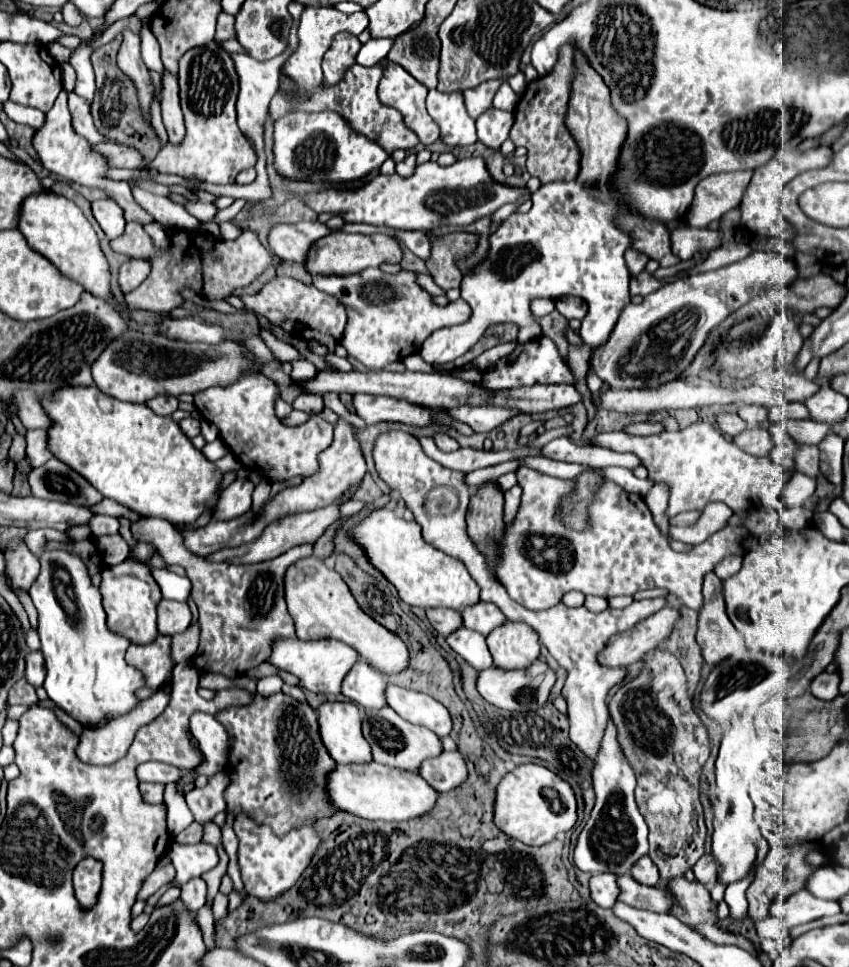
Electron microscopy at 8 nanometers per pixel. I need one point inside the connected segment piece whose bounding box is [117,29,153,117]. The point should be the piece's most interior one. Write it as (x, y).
(129, 59)

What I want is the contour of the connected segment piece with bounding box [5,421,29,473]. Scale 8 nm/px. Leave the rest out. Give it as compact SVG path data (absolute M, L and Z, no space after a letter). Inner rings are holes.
M10 421L7 423L5 430L6 432L10 432L12 436L12 444L8 456L17 463L17 469L29 473L29 467L27 467L27 462L25 460L25 438L15 432L14 426Z

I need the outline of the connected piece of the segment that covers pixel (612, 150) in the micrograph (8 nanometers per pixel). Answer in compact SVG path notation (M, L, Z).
M579 51L575 57L575 63L577 63L579 75L573 81L573 95L569 101L565 125L571 131L571 135L577 139L577 143L581 145L583 163L581 163L579 179L583 183L597 183L613 175L619 147L627 135L627 123L613 111L611 101L609 101L609 89L605 89L603 79L597 75L597 71L593 71L593 67L589 67L587 59L583 59Z

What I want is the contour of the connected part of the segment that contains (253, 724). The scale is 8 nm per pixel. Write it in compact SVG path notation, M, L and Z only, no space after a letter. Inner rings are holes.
M281 691L269 697L255 693L251 703L225 707L215 719L229 735L225 773L231 783L225 787L227 813L233 817L243 813L255 823L271 827L279 837L307 821L339 813L327 791L335 761L321 741L317 711L307 701L297 701Z

